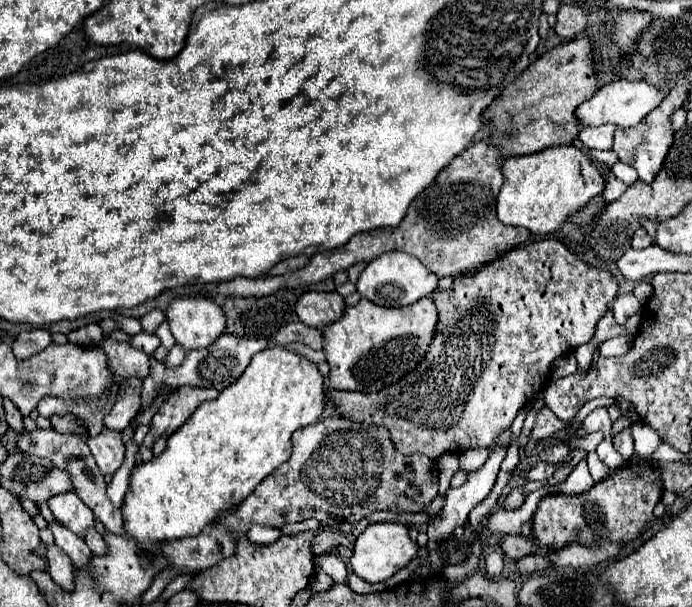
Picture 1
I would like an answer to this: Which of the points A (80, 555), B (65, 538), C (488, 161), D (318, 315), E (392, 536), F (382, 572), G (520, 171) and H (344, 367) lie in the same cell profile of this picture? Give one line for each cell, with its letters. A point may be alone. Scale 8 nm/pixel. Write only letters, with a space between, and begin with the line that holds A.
A B
C
D
E F
G
H

